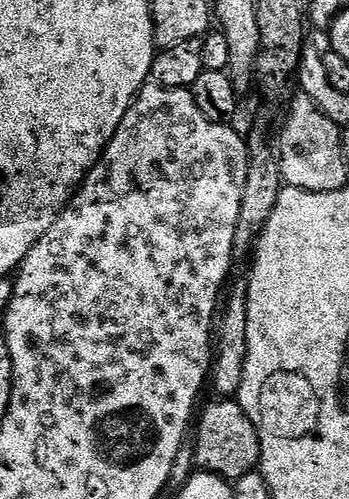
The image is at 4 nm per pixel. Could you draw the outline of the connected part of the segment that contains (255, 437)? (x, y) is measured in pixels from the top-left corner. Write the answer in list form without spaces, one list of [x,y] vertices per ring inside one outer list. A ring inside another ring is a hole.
[[[216,400],[202,413],[200,410],[195,421],[195,432],[191,437],[191,448],[196,464],[204,472],[213,473],[216,477],[223,477],[226,481],[235,483],[243,475],[258,468],[261,459],[261,440],[257,428],[251,423],[240,400]]]

